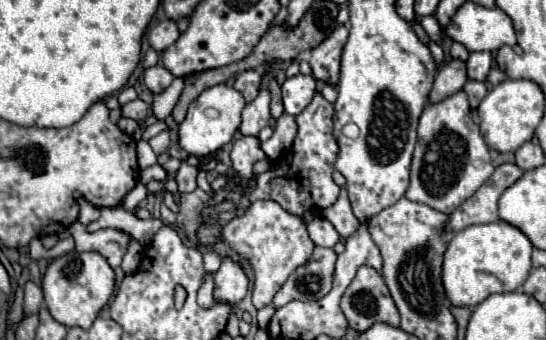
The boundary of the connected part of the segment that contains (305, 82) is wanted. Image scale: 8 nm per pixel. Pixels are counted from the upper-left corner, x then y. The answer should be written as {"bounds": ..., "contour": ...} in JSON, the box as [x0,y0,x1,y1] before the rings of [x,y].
{"bounds":[281,73,317,115],"contour":[[[301,73],[285,79],[285,83],[281,85],[285,113],[299,115],[311,103],[315,95],[315,83],[317,81],[311,75],[301,75]]]}

